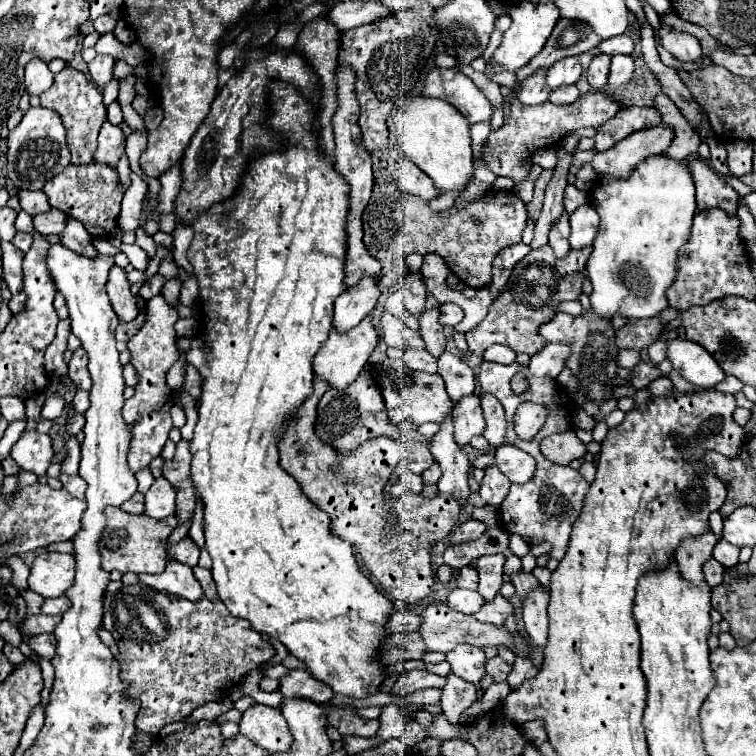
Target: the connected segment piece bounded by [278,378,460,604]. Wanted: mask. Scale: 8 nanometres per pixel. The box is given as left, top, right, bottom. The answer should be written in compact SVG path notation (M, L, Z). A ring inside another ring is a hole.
M314 378L314 394L304 400L298 408L296 418L290 428L282 434L280 440L280 464L292 474L306 496L316 502L332 518L332 532L352 542L354 548L362 552L366 568L380 580L382 588L394 598L406 604L418 604L434 592L438 582L432 564L430 564L430 542L442 540L452 532L456 518L460 514L460 504L452 496L434 496L432 500L422 498L420 494L408 494L408 498L394 502L384 496L384 488L392 470L402 462L404 446L392 438L374 438L364 442L354 454L344 456L334 452L330 446L320 442L314 436L314 420L318 400L326 392L326 384ZM394 506L400 514L400 526L390 534L390 540L384 540L388 534L386 510ZM380 542L388 542L380 546Z

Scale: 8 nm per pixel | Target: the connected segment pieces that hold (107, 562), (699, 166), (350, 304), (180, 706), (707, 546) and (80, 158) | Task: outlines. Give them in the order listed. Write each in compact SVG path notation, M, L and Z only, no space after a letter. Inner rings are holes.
M106 508L108 516L108 528L102 534L100 540L100 552L102 552L102 566L112 572L118 570L122 574L134 572L134 574L144 574L144 572L164 572L168 564L168 554L164 552L164 540L172 534L172 530L178 526L176 516L168 516L164 520L152 520L146 514L140 516L130 516L128 512L120 508Z
M700 158L692 160L686 164L696 186L696 200L698 200L698 210L712 210L720 208L728 212L728 216L736 216L738 210L738 192L726 184L720 176L716 176L714 170L708 168L708 164Z
M374 278L362 280L356 288L348 288L334 302L334 330L344 334L360 324L360 320L364 320L374 310L378 296L380 290Z
M144 584L122 586L118 592L106 592L102 624L116 638L120 648L118 662L122 666L120 678L128 684L126 696L140 700L136 728L150 734L158 734L164 726L180 722L206 702L224 698L244 674L266 664L276 654L274 646L264 642L258 632L252 632L246 620L234 620L222 602L214 604L206 598L202 598L202 602L190 602L180 596L156 592ZM156 620L160 622L160 628L152 628Z
M712 532L700 536L700 538L688 538L684 540L676 550L676 564L680 570L680 576L694 586L706 586L702 566L706 560L712 558L716 538Z
M66 66L60 74L56 74L56 82L40 94L40 104L52 110L58 110L62 114L66 132L68 132L68 148L72 154L72 164L88 164L94 162L94 152L96 152L96 136L106 120L106 108L102 104L102 94L100 90L82 74L82 72Z

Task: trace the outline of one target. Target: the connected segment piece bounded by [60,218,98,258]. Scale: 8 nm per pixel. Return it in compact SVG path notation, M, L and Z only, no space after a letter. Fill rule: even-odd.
M70 218L66 222L64 232L60 234L60 242L66 248L70 248L70 250L74 250L74 252L78 252L82 256L90 256L90 258L98 256L98 250L94 248L92 238L88 236L88 230L78 220L74 220L74 218Z

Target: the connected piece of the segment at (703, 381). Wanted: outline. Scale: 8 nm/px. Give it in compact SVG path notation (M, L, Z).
M676 338L666 342L666 358L672 362L672 368L688 382L698 388L710 390L720 380L724 380L724 372L716 364L716 360L698 344L688 338Z

